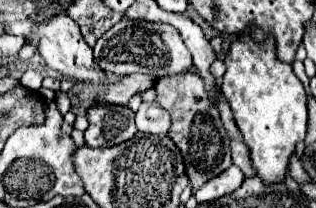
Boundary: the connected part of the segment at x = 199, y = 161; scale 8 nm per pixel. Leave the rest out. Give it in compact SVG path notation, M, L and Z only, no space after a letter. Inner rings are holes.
M182 73L178 77L162 77L154 83L156 103L166 109L172 117L172 125L168 137L178 145L186 177L190 179L190 187L196 191L206 181L218 177L232 165L230 157L230 139L222 125L220 113L210 101L206 101L206 93L202 89L202 79L196 73Z

